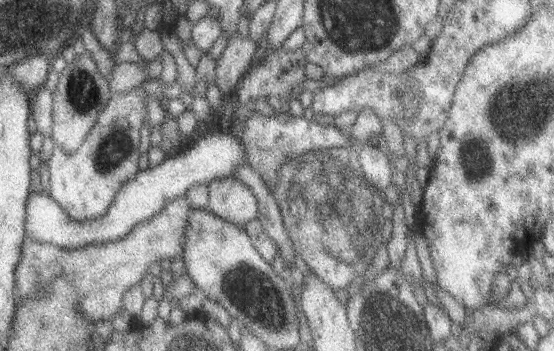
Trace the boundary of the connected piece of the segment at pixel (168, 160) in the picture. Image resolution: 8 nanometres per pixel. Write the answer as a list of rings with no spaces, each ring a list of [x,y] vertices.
[[[207,132],[185,151],[169,153],[158,165],[138,170],[119,187],[107,211],[89,221],[69,219],[47,193],[33,191],[25,204],[24,235],[37,243],[52,244],[63,250],[77,250],[88,244],[115,241],[132,227],[157,213],[167,201],[184,195],[192,185],[207,185],[212,179],[230,176],[239,161],[241,162],[241,157],[242,145],[236,134]]]

